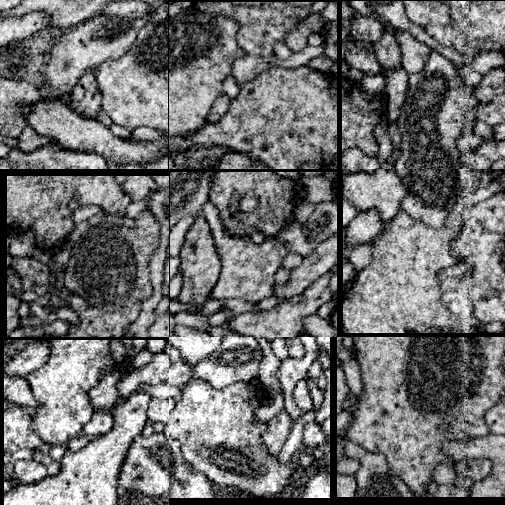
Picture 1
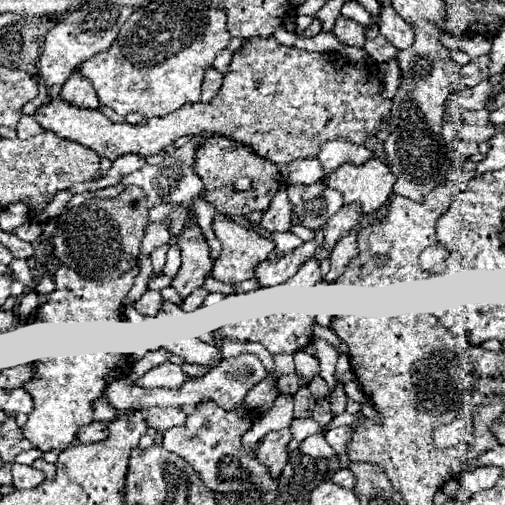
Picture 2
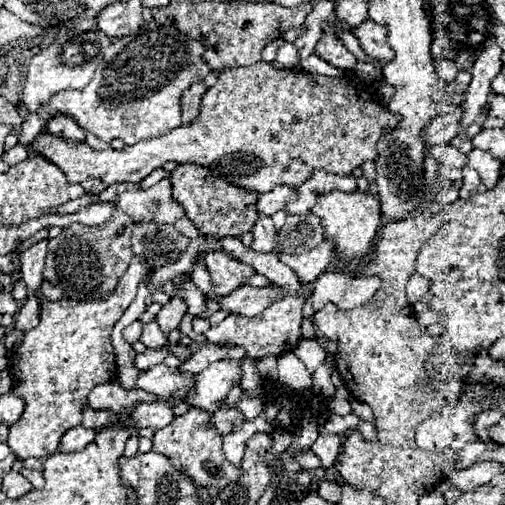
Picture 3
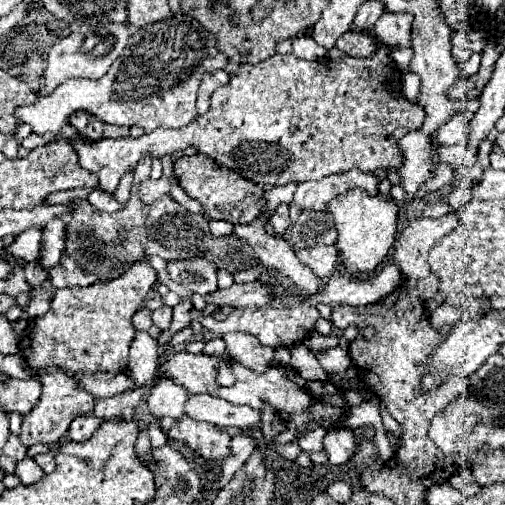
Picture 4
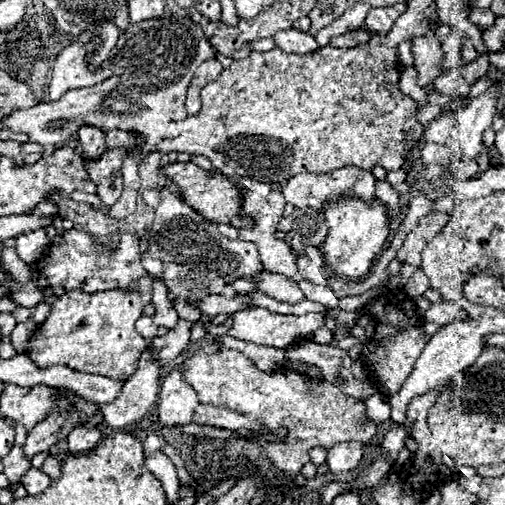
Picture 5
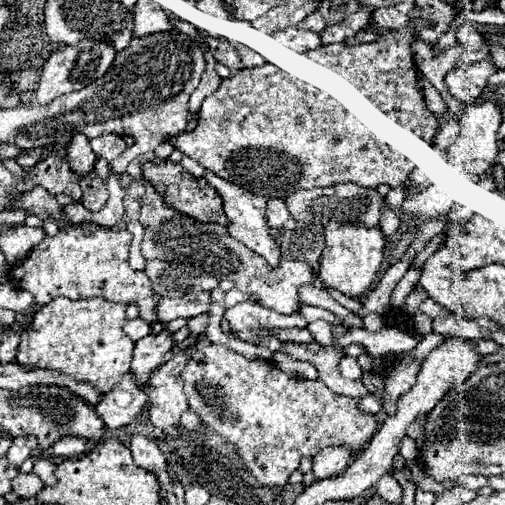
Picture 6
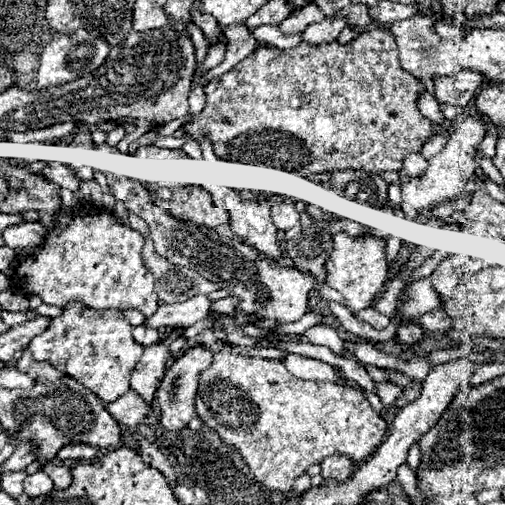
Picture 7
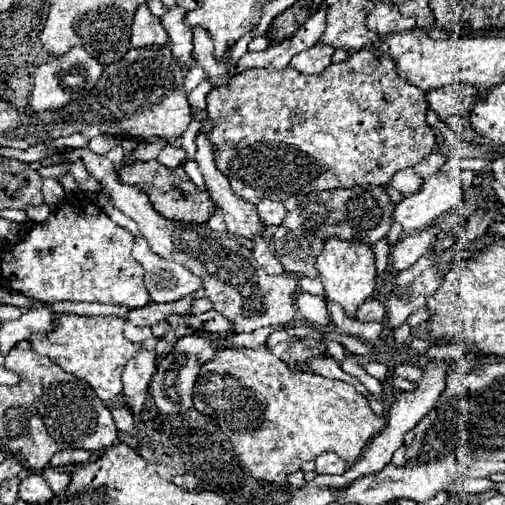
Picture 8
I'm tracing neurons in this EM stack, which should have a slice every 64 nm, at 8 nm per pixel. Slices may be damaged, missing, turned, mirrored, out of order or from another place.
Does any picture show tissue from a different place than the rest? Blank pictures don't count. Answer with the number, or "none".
none

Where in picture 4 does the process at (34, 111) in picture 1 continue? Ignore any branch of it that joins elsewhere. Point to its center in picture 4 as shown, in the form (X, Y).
(286, 120)

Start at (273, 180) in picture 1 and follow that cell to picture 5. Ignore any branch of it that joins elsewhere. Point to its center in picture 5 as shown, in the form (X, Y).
(216, 197)

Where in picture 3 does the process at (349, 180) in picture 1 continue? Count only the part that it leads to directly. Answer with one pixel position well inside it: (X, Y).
(351, 219)

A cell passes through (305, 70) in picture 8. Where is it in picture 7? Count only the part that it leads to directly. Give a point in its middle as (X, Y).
(327, 32)

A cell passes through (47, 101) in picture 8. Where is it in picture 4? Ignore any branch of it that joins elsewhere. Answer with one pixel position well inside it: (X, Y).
(89, 52)

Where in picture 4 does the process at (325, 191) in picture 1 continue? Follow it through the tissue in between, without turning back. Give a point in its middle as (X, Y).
(278, 195)

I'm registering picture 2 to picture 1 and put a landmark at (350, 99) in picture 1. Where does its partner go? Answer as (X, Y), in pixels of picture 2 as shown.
(339, 81)

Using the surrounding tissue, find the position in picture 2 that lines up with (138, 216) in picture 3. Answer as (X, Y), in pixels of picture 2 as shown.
(151, 189)

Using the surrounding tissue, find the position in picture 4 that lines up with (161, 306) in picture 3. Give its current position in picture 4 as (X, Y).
(177, 295)

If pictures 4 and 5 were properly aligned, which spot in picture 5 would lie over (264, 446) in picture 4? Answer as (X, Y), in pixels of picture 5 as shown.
(270, 452)

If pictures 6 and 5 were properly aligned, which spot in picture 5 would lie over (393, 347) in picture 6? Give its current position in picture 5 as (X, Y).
(390, 336)

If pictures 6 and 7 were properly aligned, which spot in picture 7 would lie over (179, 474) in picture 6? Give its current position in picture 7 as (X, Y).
(188, 482)

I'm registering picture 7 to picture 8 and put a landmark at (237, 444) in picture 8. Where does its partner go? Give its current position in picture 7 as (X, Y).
(242, 452)

